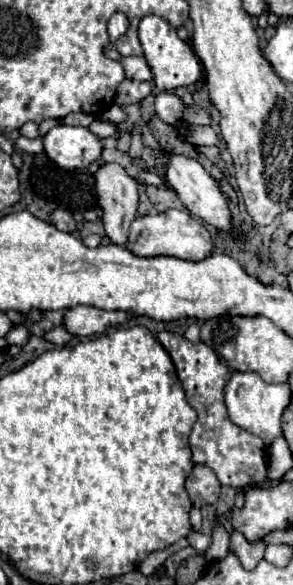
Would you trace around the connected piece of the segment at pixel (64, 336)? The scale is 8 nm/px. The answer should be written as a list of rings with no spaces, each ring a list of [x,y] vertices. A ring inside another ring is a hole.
[[[60,325],[60,327],[54,327],[54,329],[46,331],[46,333],[44,333],[44,339],[50,341],[50,343],[54,343],[54,345],[58,345],[58,347],[64,347],[66,343],[70,343],[72,333],[70,333],[66,327]]]

